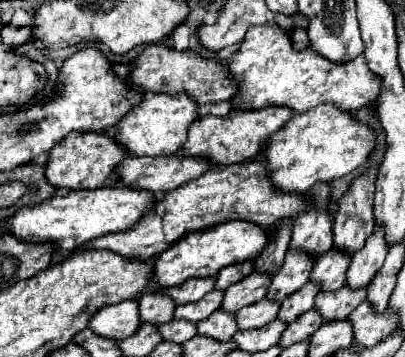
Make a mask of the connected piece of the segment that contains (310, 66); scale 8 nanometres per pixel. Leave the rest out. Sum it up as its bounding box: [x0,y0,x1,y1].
[228,23,382,113]

